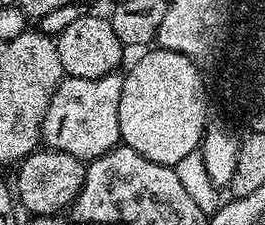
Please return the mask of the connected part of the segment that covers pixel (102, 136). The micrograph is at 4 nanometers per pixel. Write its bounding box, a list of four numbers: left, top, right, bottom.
[41,72,123,160]

